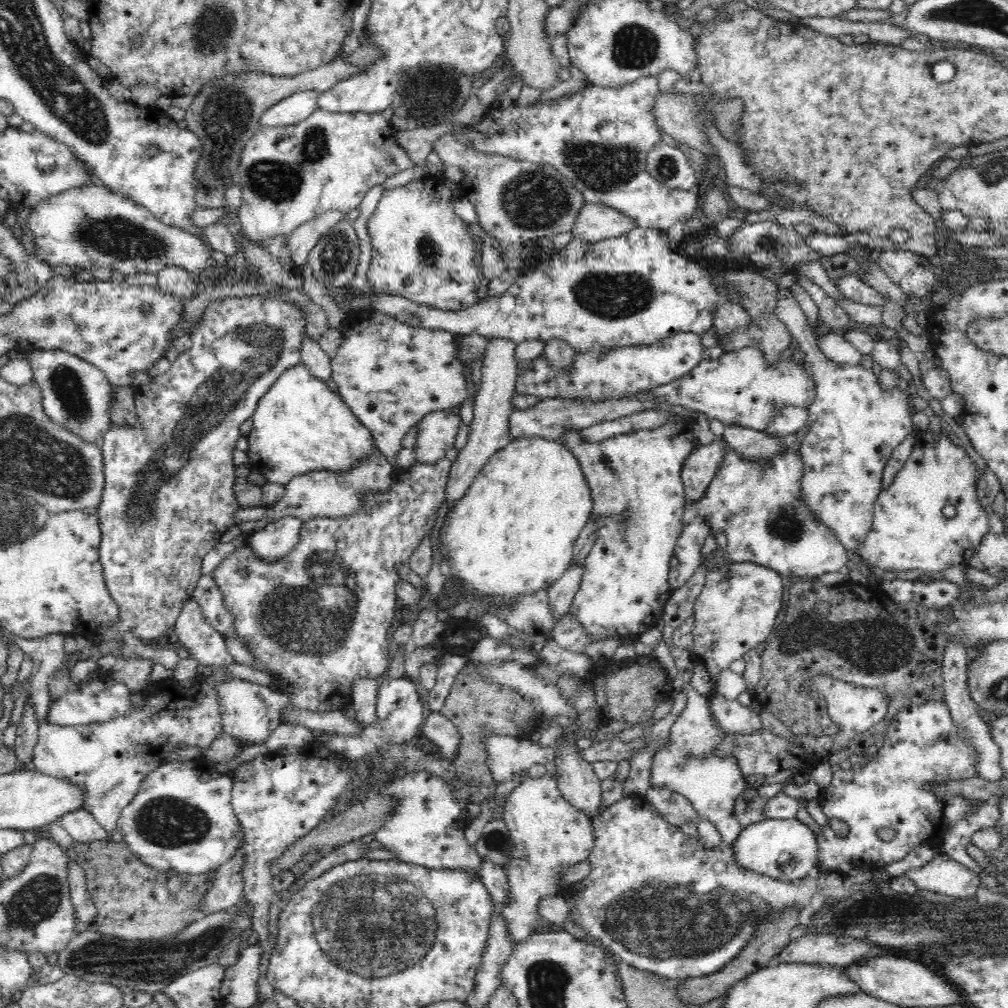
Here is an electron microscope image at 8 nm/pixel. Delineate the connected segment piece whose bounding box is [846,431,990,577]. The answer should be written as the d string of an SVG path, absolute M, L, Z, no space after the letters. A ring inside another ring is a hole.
M921 432L915 438L909 460L900 469L893 484L876 499L873 524L864 544L858 550L848 550L848 570L858 570L862 564L869 564L868 568L876 571L879 577L884 571L918 569L932 574L952 565L968 566L968 560L975 554L983 536L990 532L988 513L980 506L976 497L979 473L980 469L969 458L966 450L956 446L948 436L941 432ZM948 504L956 507L957 516L954 519L946 518L942 514L942 509Z

